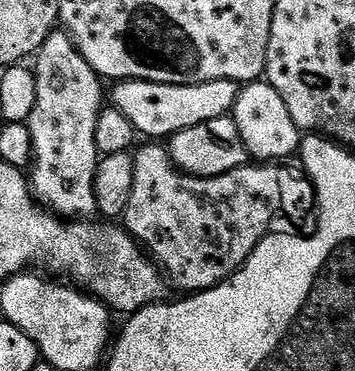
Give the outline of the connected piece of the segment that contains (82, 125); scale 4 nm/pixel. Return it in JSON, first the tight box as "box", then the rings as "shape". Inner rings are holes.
{"box":[27,29,103,216],"shape":[[[54,29],[47,37],[35,56],[35,62],[37,100],[27,120],[29,140],[33,142],[33,194],[58,216],[92,216],[97,209],[93,178],[99,158],[95,145],[95,121],[99,121],[103,106],[103,80],[91,65],[87,65],[72,37],[61,29]]]}

